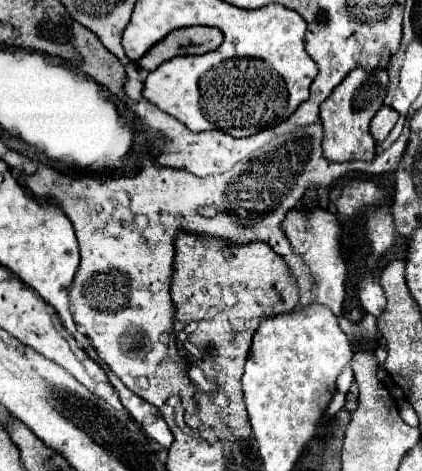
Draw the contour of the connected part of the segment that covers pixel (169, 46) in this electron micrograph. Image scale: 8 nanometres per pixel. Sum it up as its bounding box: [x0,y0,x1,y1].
[139,27,223,71]

